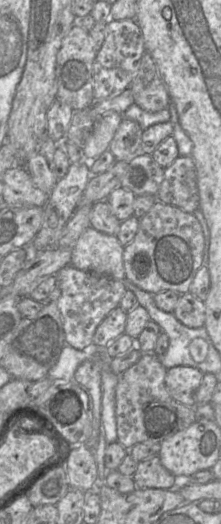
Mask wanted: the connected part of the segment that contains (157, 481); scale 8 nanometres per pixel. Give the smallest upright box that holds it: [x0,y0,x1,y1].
[132,456,184,489]

